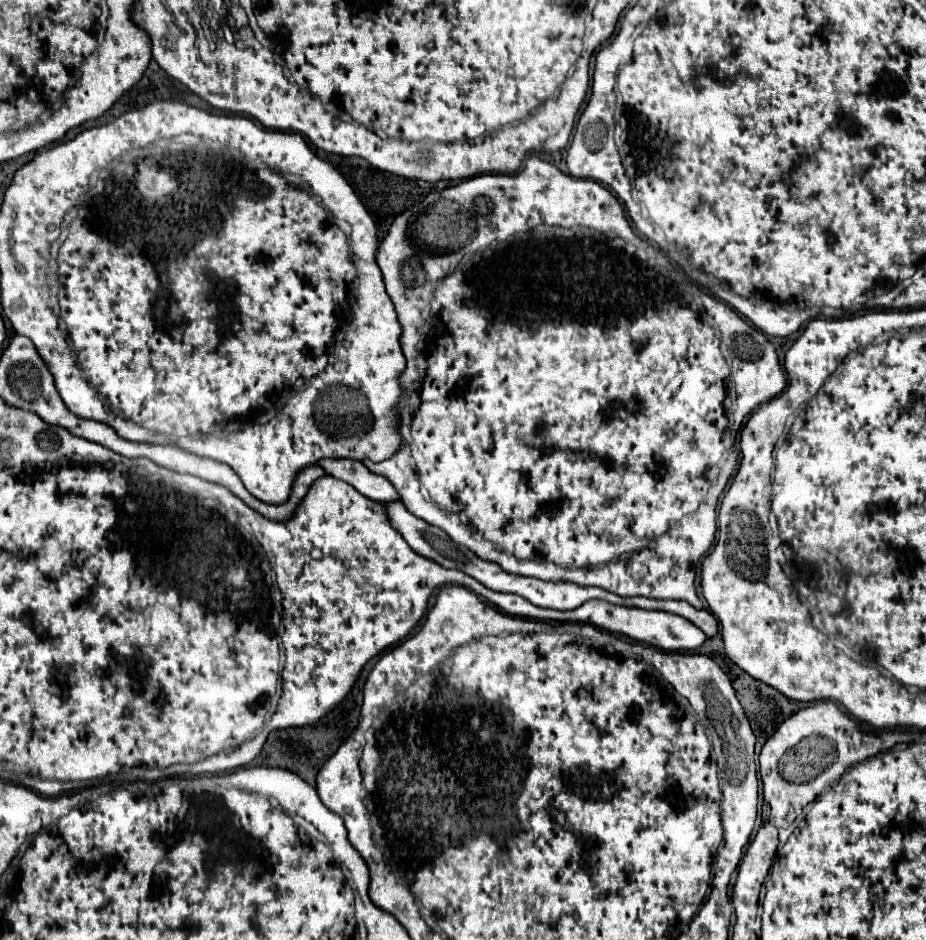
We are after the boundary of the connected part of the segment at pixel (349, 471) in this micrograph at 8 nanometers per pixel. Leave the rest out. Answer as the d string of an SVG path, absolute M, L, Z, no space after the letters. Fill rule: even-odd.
M322 459L320 465L324 467L324 471L328 475L350 483L356 491L360 491L362 495L366 495L374 501L382 501L382 503L400 501L400 495L394 489L394 485L388 479L384 479L382 475L368 471L368 467L364 467L364 463L356 463L350 459Z

